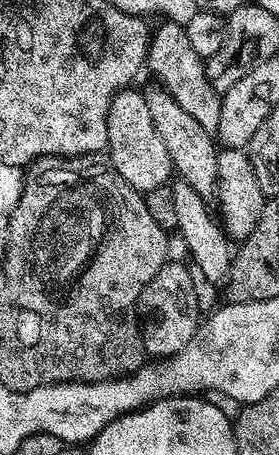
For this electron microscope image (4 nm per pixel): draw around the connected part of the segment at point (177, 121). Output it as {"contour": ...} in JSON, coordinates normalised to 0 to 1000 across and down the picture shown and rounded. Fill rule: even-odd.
{"contour":[[[570,196],[552,198],[523,202],[534,257],[548,257],[548,275],[563,284],[563,295],[577,299],[591,330],[606,336],[624,382],[642,385],[638,391],[649,400],[677,407],[677,415],[692,415],[692,424],[706,424],[706,433],[720,433],[731,442],[767,440],[785,407],[785,391],[778,389],[785,332],[760,290],[753,297],[728,281],[738,277],[667,235],[645,233],[613,209]]]}

